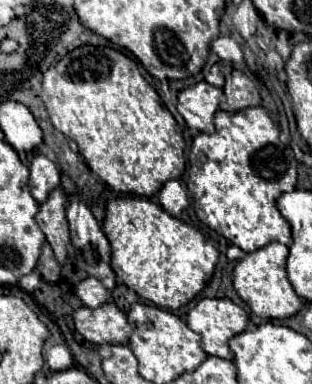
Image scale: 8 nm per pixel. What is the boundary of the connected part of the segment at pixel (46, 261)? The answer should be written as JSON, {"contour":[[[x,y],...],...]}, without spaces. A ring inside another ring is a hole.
{"contour":[[[44,242],[42,246],[42,254],[40,254],[40,260],[38,260],[38,266],[36,266],[42,274],[42,278],[46,282],[56,282],[58,280],[58,274],[60,274],[60,264],[56,262],[54,254],[52,254],[52,248],[48,242]]]}

